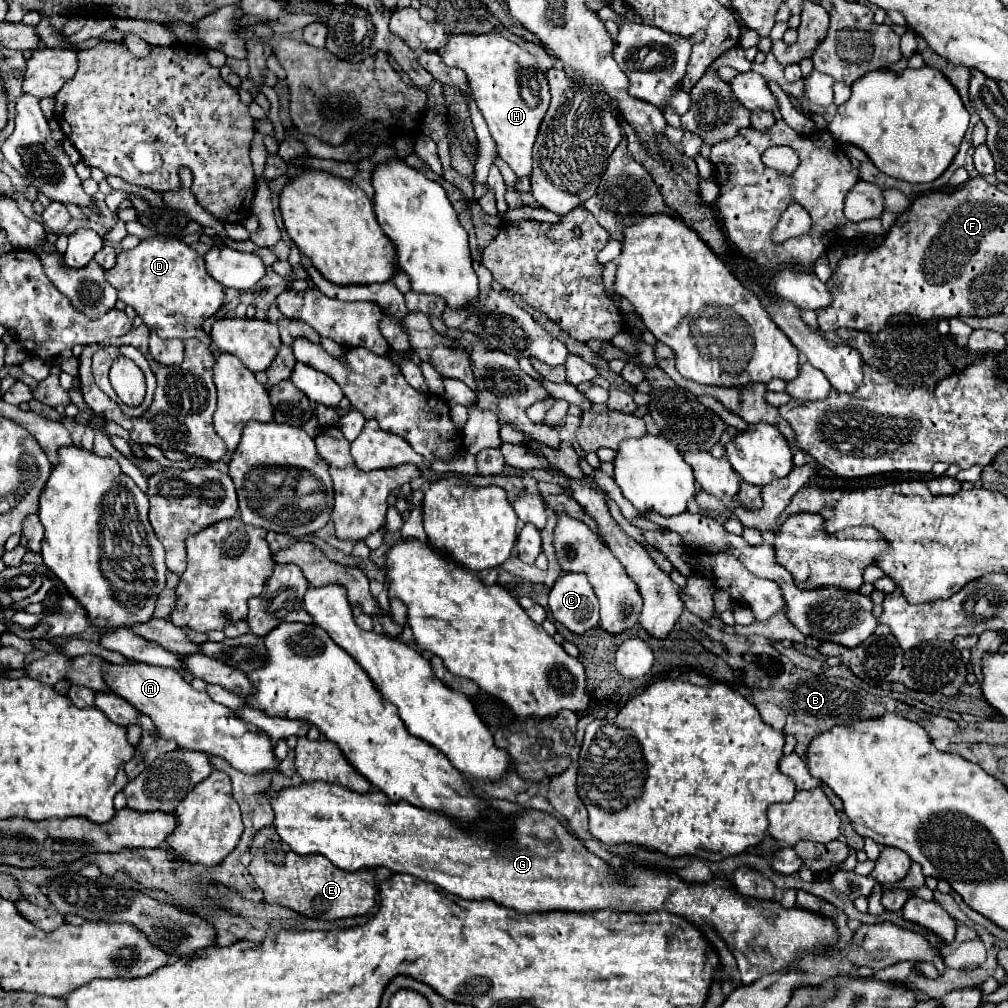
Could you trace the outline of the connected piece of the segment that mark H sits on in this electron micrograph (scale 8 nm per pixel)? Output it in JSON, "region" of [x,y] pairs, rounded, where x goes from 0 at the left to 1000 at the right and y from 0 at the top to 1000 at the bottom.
{"region":[[[496,32],[452,34],[437,56],[442,65],[452,65],[462,71],[468,95],[494,145],[494,155],[510,169],[512,175],[524,175],[528,171],[528,145],[546,103],[542,73],[534,67],[532,58]]]}

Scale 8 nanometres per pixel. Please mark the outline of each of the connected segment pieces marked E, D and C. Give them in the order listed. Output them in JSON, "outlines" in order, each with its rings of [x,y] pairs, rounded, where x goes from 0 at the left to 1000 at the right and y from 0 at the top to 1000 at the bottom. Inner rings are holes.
{"outlines":[[[[264,819],[252,827],[248,847],[250,855],[246,863],[252,871],[252,877],[262,885],[264,897],[276,897],[304,911],[313,911],[321,915],[361,909],[373,897],[371,863],[341,865],[315,847],[296,849],[290,843],[284,847],[284,837],[278,833],[272,819]]],[[[145,236],[135,246],[121,248],[115,264],[105,268],[105,276],[117,288],[117,298],[131,304],[143,321],[155,327],[159,335],[198,335],[208,339],[200,329],[200,319],[212,313],[222,302],[222,284],[216,284],[216,280],[204,272],[200,254],[187,242],[179,238]]],[[[562,567],[546,585],[546,607],[550,615],[569,629],[593,621],[593,595],[579,569]]]]}

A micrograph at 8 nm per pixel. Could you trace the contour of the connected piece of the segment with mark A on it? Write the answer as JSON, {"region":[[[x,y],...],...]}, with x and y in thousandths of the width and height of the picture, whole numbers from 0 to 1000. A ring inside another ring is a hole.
{"region":[[[127,655],[125,659],[107,657],[101,667],[109,687],[117,688],[137,706],[151,712],[159,730],[175,734],[179,742],[218,750],[228,760],[244,768],[276,764],[268,732],[254,720],[240,716],[240,712],[236,712],[228,702],[208,694],[206,688],[192,685],[179,667],[133,655]]]}

